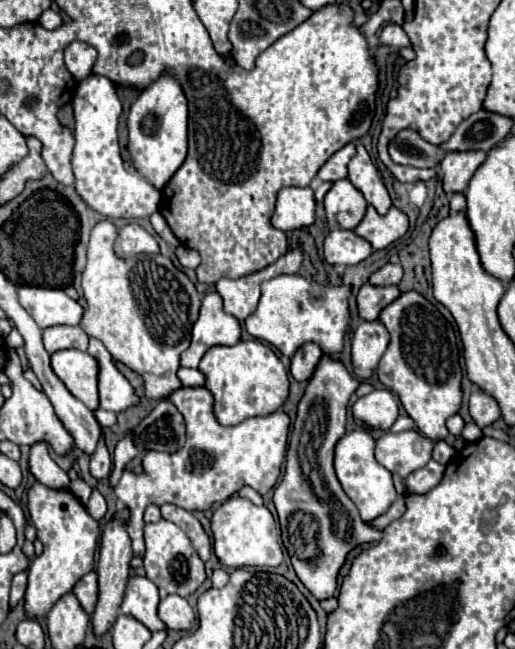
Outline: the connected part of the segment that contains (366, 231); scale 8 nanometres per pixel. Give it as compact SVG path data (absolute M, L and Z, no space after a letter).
M369 206L365 218L355 228L355 234L359 234L361 238L367 238L371 242L373 250L381 250L381 248L389 246L391 242L399 240L407 232L407 228L409 228L409 218L399 208L391 206L389 212L385 216L381 216L381 214L377 214L377 210L373 206Z

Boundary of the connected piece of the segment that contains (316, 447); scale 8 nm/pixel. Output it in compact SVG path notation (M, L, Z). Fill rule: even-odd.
M331 356L321 358L299 402L287 448L285 476L273 496L281 522L283 544L291 556L295 574L317 600L329 600L335 596L339 570L355 546L379 542L383 538L383 530L371 528L359 518L359 510L347 494L343 494L333 470L335 442L345 434L347 402L359 384L359 378L351 376L339 360L333 360ZM313 478L323 478L323 496L315 494Z

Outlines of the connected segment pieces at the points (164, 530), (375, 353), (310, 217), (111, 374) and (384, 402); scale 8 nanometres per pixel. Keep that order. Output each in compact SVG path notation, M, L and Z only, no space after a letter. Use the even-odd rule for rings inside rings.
M159 520L155 524L147 524L145 526L145 558L143 558L143 568L147 578L159 588L159 596L165 598L167 594L179 594L179 596L189 596L191 592L195 592L205 576L205 566L201 562L201 558L197 556L195 548L191 546L187 534L175 526L169 520Z
M361 320L351 340L353 368L359 378L369 378L389 344L389 332L379 320Z
M289 186L279 190L277 208L271 224L283 232L311 226L315 222L315 198L309 186L297 188Z
M89 338L87 352L99 360L99 396L101 396L101 408L109 412L123 412L131 406L139 406L141 398L137 396L135 388L129 384L129 380L115 368L111 354L107 348L97 340Z
M387 388L373 390L371 394L357 398L353 404L353 416L357 424L363 424L367 428L389 430L399 416L399 400Z

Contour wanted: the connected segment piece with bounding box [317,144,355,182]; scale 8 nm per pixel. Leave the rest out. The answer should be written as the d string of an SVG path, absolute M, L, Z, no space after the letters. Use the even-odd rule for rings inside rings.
M347 144L341 150L337 150L319 170L317 178L321 182L335 182L341 178L347 178L347 164L351 160L351 156L355 154L355 144Z

